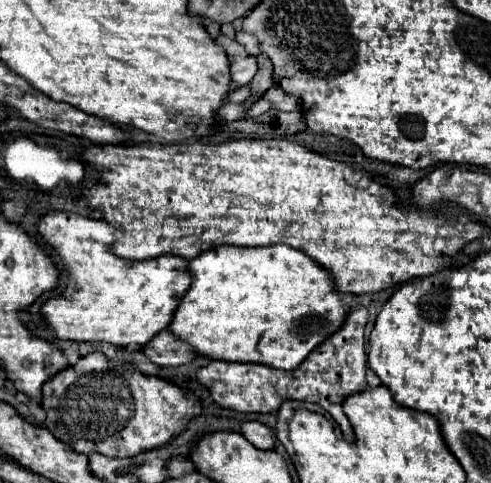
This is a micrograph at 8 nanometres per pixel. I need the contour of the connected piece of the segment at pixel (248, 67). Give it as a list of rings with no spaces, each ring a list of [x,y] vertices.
[[[218,36],[216,38],[216,44],[224,48],[224,52],[228,54],[228,62],[230,62],[230,76],[232,76],[232,82],[242,88],[246,86],[252,76],[256,74],[256,56],[250,56],[244,52],[244,48],[232,40],[232,38],[226,38],[226,36]]]

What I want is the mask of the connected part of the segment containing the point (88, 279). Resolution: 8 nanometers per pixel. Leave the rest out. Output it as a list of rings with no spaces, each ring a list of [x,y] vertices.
[[[48,212],[38,218],[38,232],[42,240],[60,256],[62,264],[68,270],[68,288],[56,302],[46,302],[40,308],[46,324],[56,332],[62,340],[76,342],[108,342],[114,346],[138,344],[144,346],[154,334],[164,330],[172,320],[172,314],[190,286],[190,276],[186,274],[188,260],[180,256],[158,256],[154,260],[122,260],[110,252],[110,244],[116,242],[116,230],[108,226],[104,220],[88,218],[74,212]]]

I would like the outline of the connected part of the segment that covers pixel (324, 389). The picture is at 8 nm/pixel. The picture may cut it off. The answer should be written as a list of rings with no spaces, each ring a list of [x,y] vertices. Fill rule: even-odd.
[[[350,310],[344,326],[336,334],[318,344],[308,358],[294,370],[278,370],[264,364],[236,364],[236,362],[210,362],[204,368],[204,386],[210,390],[214,402],[222,408],[238,412],[276,412],[282,400],[302,400],[322,406],[342,428],[348,442],[354,440],[354,430],[342,412],[342,400],[346,394],[354,394],[366,388],[366,340],[364,328],[368,322],[368,310]]]

